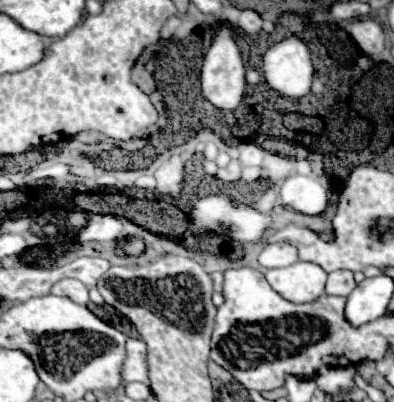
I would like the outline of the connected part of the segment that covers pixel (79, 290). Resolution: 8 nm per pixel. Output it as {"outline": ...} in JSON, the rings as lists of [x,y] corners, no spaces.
{"outline":[[[61,279],[61,281],[57,281],[53,285],[51,293],[53,295],[65,295],[65,297],[69,297],[71,301],[75,301],[79,305],[89,303],[89,289],[77,279]]]}

